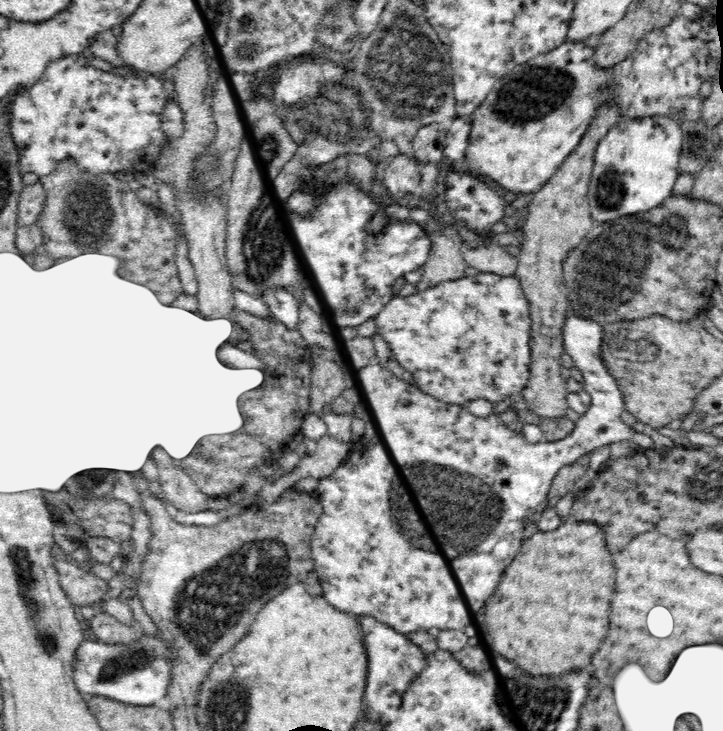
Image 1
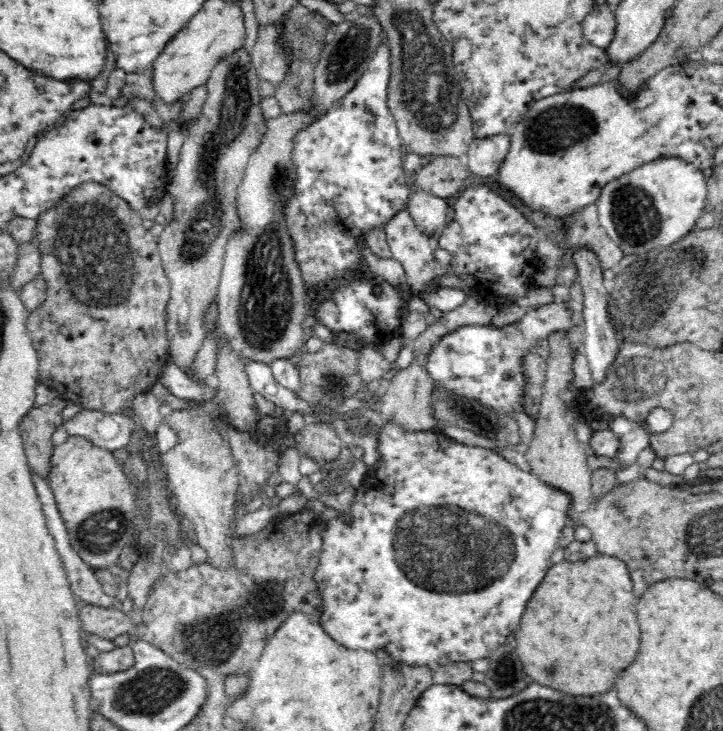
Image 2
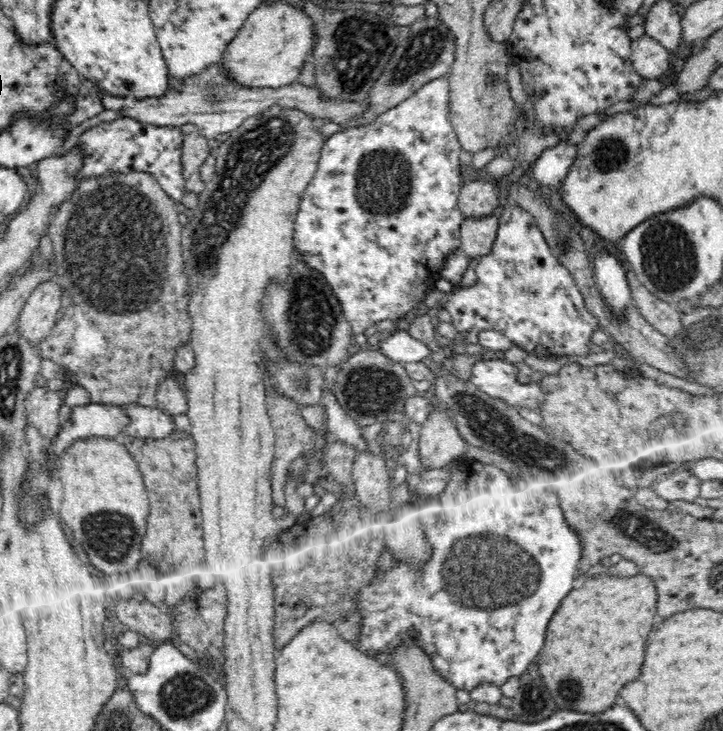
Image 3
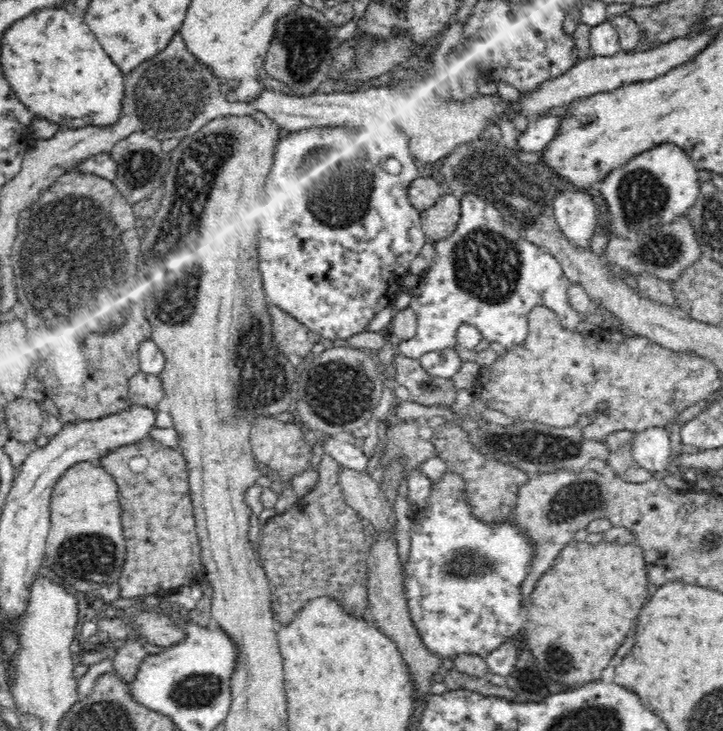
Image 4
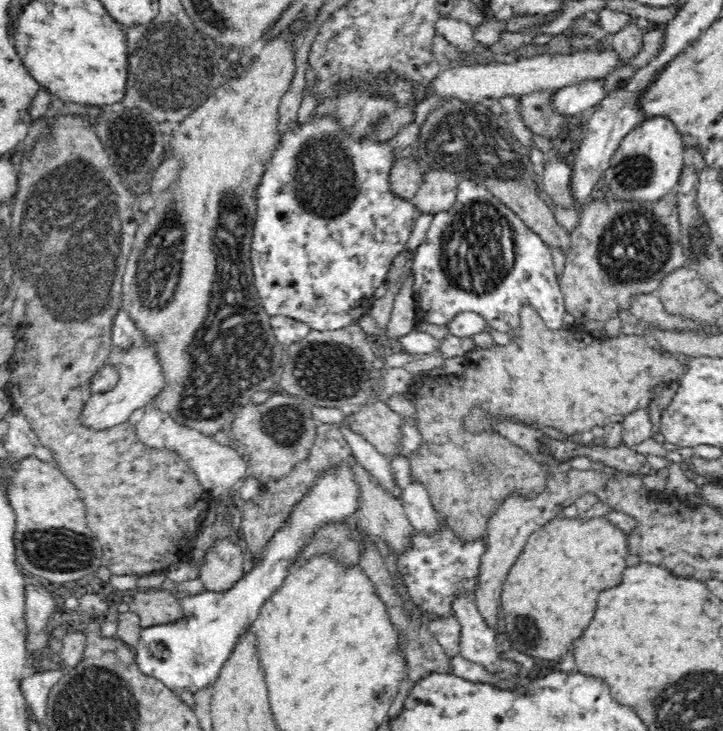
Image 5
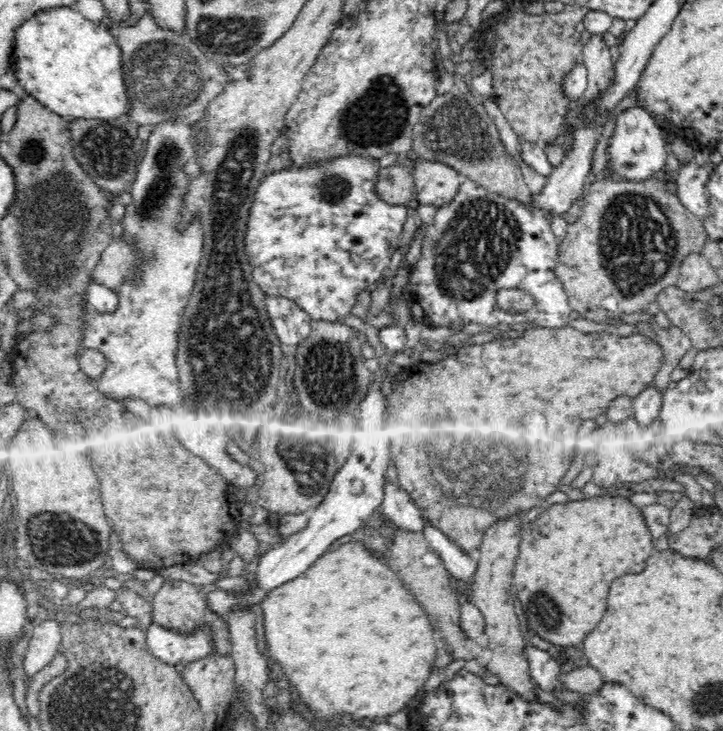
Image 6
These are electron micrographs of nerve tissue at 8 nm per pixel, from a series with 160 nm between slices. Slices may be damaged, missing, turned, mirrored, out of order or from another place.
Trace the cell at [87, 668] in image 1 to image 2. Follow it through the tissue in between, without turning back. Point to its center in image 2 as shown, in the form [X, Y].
[159, 696]

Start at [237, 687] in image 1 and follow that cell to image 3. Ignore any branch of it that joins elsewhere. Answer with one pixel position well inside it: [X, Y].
[339, 709]

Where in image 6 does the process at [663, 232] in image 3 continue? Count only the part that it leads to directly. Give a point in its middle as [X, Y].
[638, 148]

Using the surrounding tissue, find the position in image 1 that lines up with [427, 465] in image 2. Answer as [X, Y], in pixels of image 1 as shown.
[405, 428]

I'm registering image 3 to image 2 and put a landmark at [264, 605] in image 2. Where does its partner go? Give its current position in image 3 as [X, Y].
[278, 628]

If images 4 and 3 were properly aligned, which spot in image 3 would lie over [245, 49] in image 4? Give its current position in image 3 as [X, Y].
[295, 54]

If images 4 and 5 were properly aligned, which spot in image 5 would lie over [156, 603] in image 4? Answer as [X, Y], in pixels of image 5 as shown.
[141, 586]

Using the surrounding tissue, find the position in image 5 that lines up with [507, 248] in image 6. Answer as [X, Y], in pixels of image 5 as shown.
[504, 249]

